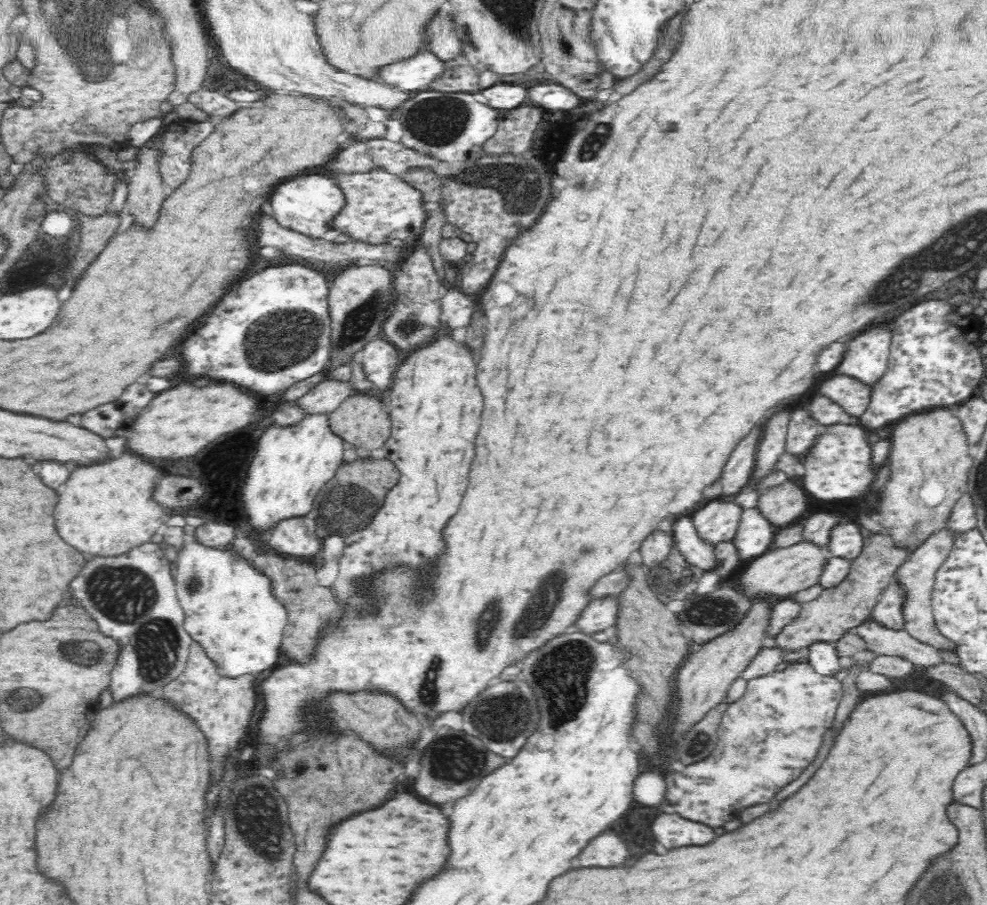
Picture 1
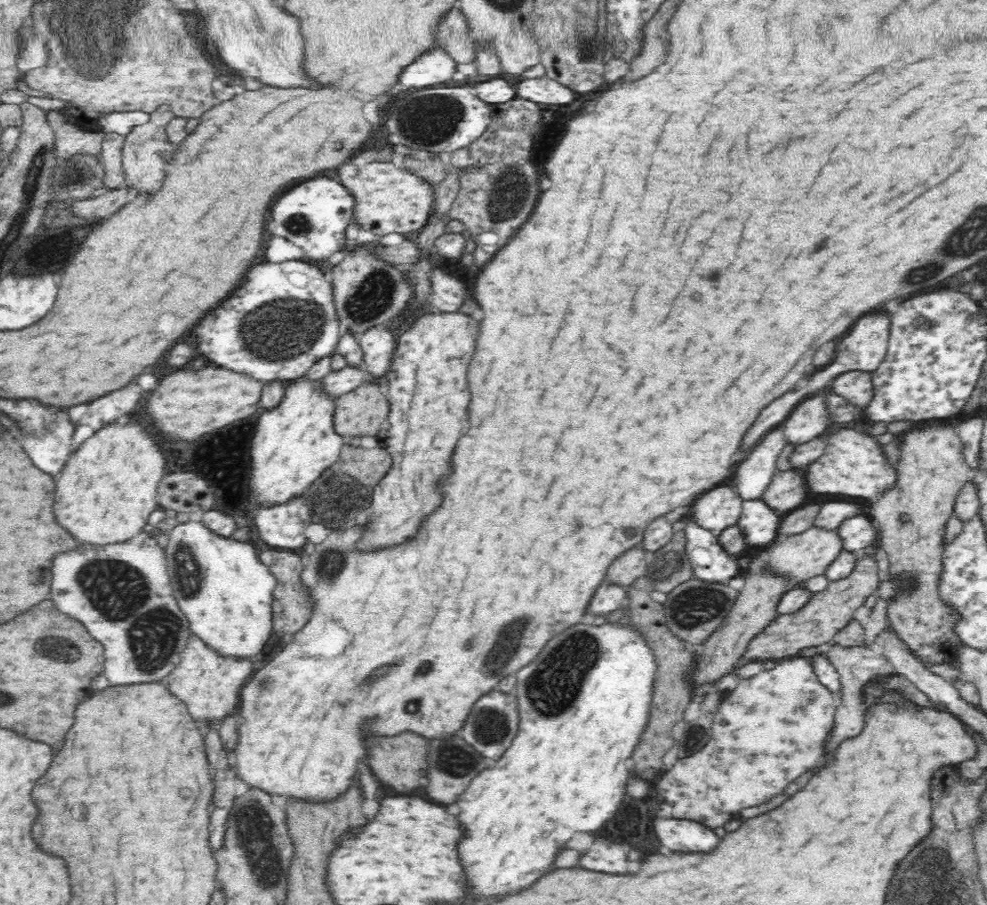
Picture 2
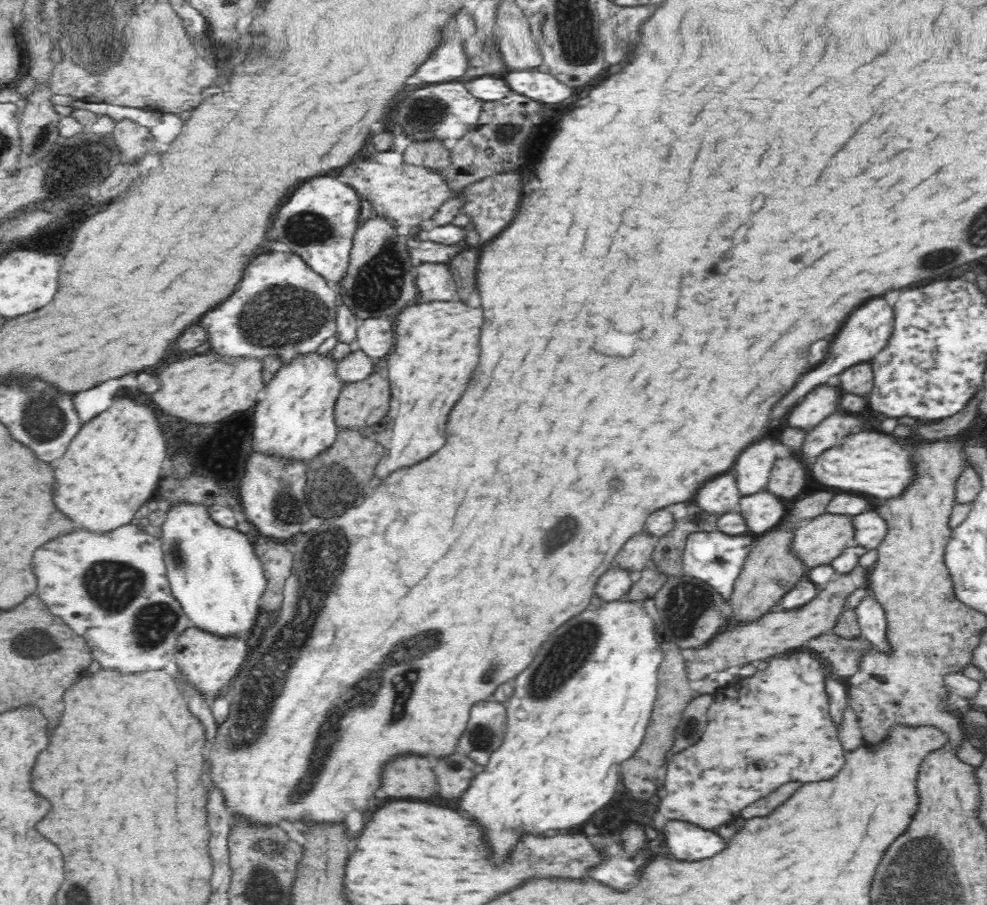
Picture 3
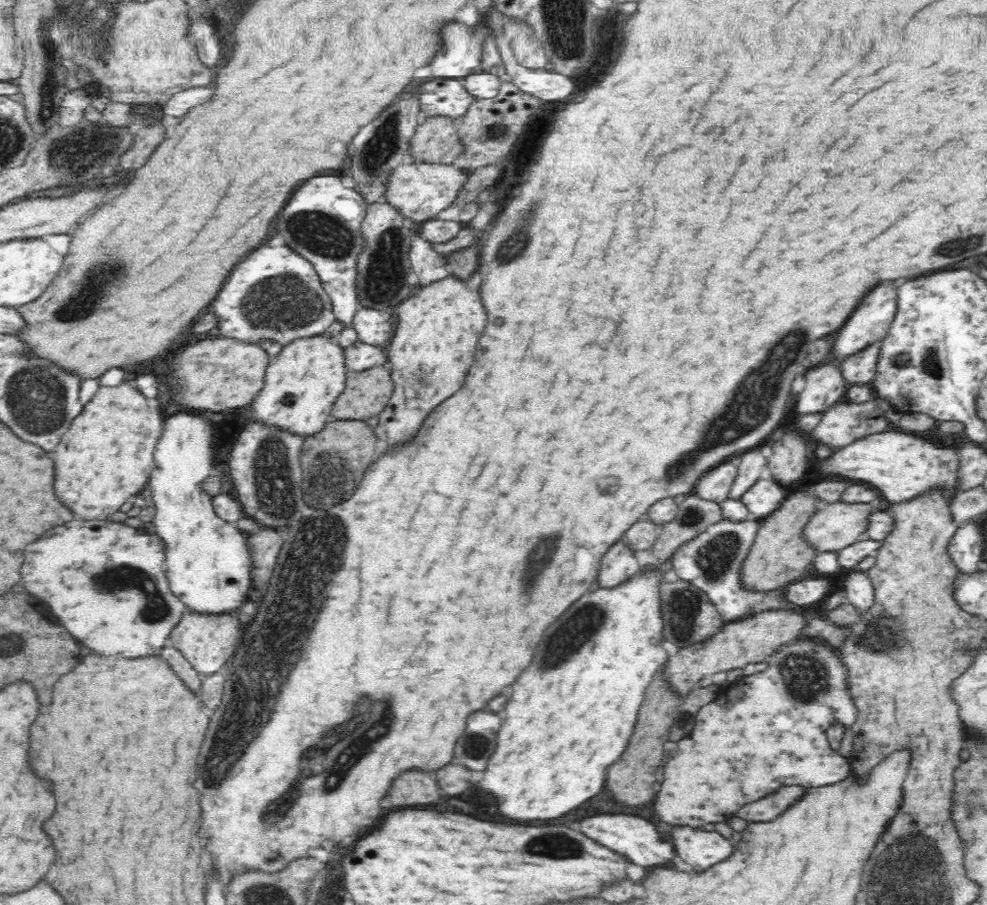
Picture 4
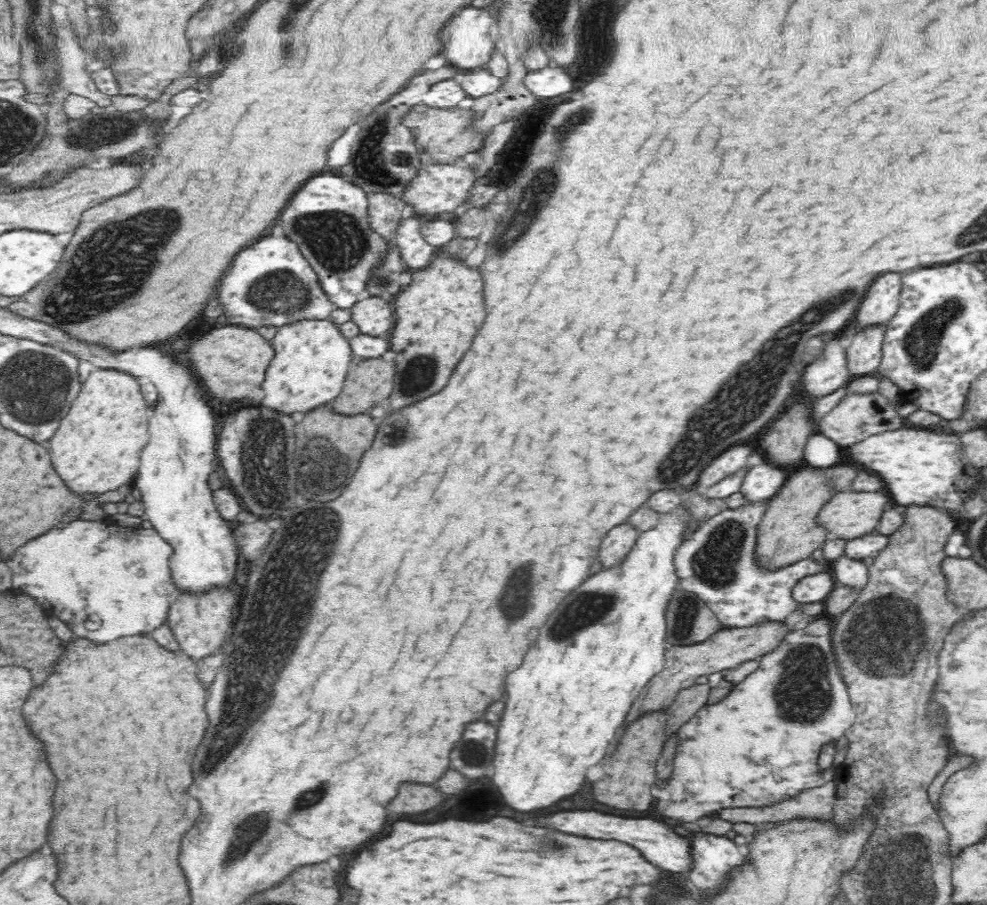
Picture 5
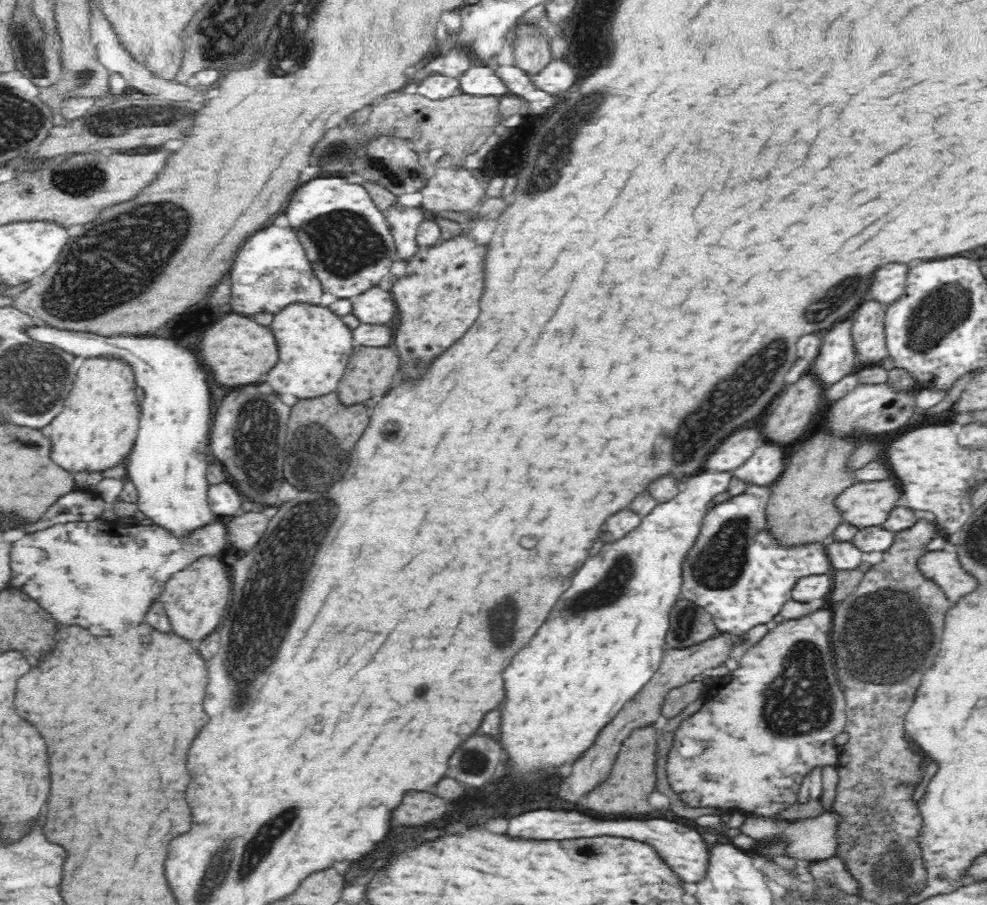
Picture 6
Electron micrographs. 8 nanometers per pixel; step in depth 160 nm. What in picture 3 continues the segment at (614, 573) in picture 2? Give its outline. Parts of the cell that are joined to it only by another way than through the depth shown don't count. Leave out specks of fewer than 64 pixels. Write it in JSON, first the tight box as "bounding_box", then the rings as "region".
{"bounding_box":[615,530,656,572],"region":[[[648,530],[637,532],[630,537],[615,556],[615,562],[626,567],[630,572],[644,570],[650,565],[652,549],[656,537],[652,536]]]}

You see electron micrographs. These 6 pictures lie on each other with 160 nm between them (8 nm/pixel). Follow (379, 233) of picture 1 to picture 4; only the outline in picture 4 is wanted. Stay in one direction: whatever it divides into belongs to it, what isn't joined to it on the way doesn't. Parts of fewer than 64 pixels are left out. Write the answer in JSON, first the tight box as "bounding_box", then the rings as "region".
{"bounding_box":[386,162,470,226],"region":[[[412,162],[392,170],[386,202],[398,208],[402,215],[414,221],[417,226],[424,221],[437,218],[442,210],[452,207],[460,190],[464,189],[470,173],[457,166],[446,163]]]}

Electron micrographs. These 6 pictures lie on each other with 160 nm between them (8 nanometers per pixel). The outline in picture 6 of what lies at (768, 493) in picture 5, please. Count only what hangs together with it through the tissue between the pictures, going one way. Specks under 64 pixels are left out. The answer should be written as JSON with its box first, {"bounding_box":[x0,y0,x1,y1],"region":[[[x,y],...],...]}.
{"bounding_box":[732,440,784,485],"region":[[[768,440],[762,443],[744,462],[732,471],[735,477],[758,485],[770,485],[784,470],[784,448]]]}

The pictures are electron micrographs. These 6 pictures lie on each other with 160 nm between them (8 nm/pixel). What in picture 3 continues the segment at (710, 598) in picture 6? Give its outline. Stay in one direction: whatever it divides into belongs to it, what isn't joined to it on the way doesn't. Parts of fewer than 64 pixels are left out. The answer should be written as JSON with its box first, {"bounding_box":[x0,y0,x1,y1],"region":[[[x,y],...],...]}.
{"bounding_box":[681,529,754,603],"region":[[[718,529],[710,532],[692,532],[687,536],[681,554],[681,572],[686,576],[702,580],[728,603],[741,566],[750,554],[754,537],[750,530],[737,535],[724,533]]]}

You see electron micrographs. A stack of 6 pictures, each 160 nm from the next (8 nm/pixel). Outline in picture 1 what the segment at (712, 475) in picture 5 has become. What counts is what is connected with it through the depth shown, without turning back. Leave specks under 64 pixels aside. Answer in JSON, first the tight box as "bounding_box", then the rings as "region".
{"bounding_box":[688,496,744,544],"region":[[[720,496],[704,502],[704,505],[688,513],[694,521],[698,535],[718,544],[735,537],[744,508],[733,498]]]}

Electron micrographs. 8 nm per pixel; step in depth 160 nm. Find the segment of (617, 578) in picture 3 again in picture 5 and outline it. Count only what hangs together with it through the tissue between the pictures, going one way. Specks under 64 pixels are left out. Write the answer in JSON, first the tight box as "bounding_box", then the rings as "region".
{"bounding_box":[598,520,638,567],"region":[[[626,520],[622,521],[622,524],[610,528],[610,532],[602,538],[602,544],[600,544],[598,558],[600,558],[601,564],[607,567],[621,561],[638,535],[638,527],[634,526],[634,523],[626,522]]]}

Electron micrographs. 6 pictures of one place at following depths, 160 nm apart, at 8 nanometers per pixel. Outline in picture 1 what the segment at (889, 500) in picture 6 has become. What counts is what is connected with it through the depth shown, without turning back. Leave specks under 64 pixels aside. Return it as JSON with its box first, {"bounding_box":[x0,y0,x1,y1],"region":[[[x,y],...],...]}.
{"bounding_box":[738,539,830,600],"region":[[[802,539],[790,546],[769,549],[750,562],[745,572],[738,578],[739,586],[748,598],[772,595],[778,600],[792,596],[795,592],[819,582],[830,556],[828,547],[808,541],[808,539]]]}

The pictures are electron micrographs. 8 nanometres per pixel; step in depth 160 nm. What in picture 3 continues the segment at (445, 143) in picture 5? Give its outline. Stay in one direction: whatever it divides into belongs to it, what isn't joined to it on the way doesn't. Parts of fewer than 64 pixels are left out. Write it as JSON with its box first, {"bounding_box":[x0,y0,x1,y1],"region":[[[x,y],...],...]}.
{"bounding_box":[403,139,451,171],"region":[[[414,139],[403,152],[403,161],[414,166],[426,166],[444,171],[451,164],[451,150],[442,139]]]}

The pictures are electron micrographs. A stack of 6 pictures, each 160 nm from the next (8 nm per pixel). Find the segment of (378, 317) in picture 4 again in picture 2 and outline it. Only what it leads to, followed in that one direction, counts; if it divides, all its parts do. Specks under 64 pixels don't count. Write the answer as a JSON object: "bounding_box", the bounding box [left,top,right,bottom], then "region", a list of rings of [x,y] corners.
{"bounding_box":[356,326,394,377],"region":[[[371,326],[356,337],[362,347],[366,370],[374,377],[386,376],[394,355],[394,334],[387,327]]]}

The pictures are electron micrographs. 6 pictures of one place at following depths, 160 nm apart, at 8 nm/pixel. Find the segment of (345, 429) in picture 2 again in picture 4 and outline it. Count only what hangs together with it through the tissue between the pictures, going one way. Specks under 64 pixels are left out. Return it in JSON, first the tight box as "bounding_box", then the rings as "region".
{"bounding_box":[331,365,394,419],"region":[[[382,365],[350,370],[345,388],[331,408],[332,419],[364,419],[378,416],[394,392],[392,371]]]}

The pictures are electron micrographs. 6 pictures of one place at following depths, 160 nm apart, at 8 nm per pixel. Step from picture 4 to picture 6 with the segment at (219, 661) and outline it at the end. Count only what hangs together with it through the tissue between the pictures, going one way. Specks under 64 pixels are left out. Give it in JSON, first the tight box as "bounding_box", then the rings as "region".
{"bounding_box":[158,555,230,644],"region":[[[206,555],[195,558],[182,570],[171,574],[158,598],[164,604],[171,628],[176,634],[196,644],[221,624],[222,612],[230,596],[228,571],[227,562],[222,557]]]}

